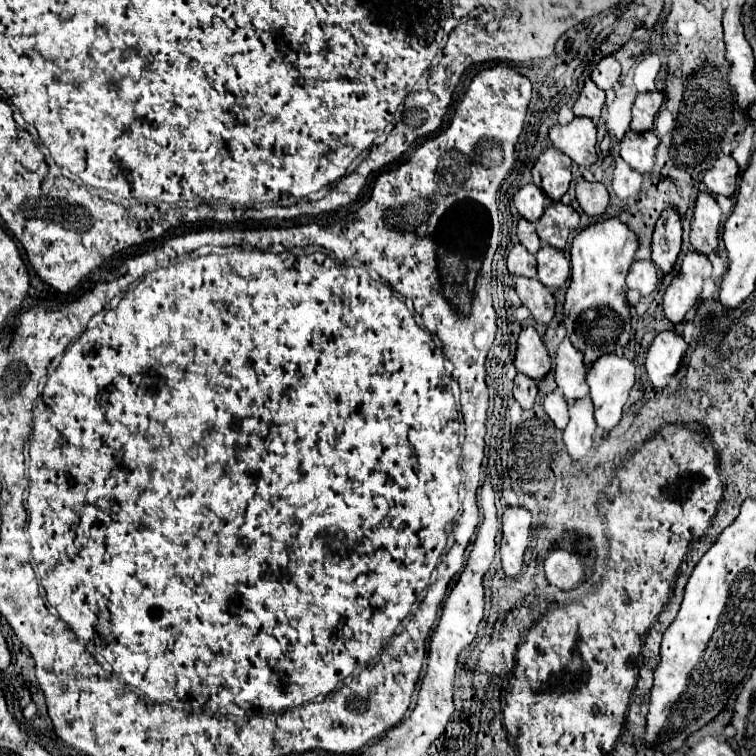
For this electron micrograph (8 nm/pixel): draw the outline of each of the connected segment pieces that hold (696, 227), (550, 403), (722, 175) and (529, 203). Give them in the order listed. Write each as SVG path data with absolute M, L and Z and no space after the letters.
M700 193L694 207L690 243L698 253L710 255L718 247L718 229L720 229L720 207L710 193Z
M552 391L544 397L544 409L558 429L564 429L568 423L568 403L566 397L558 391Z
M720 155L712 169L704 175L704 185L714 195L726 195L730 197L736 191L736 179L738 179L738 163L730 155Z
M532 183L524 185L516 195L514 195L514 205L518 209L518 213L530 221L536 223L542 217L542 211L546 207L546 195Z

